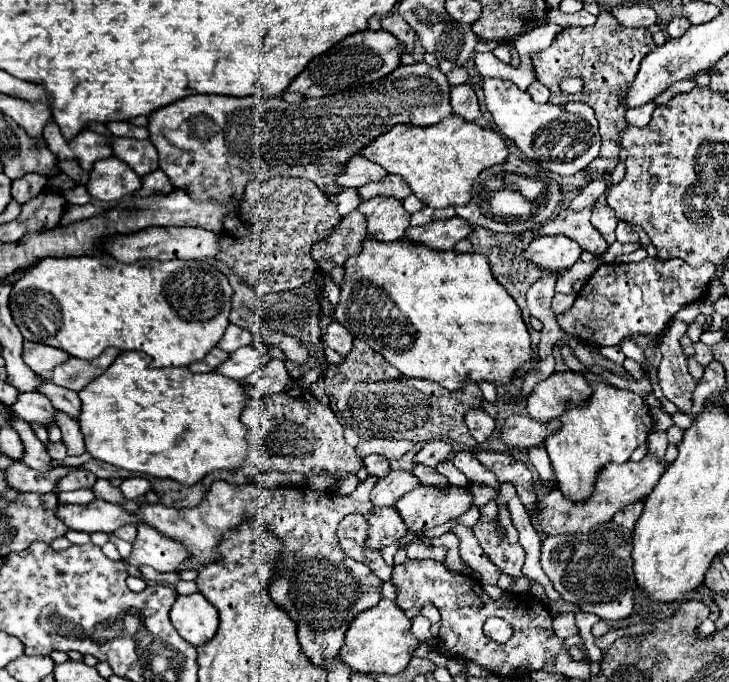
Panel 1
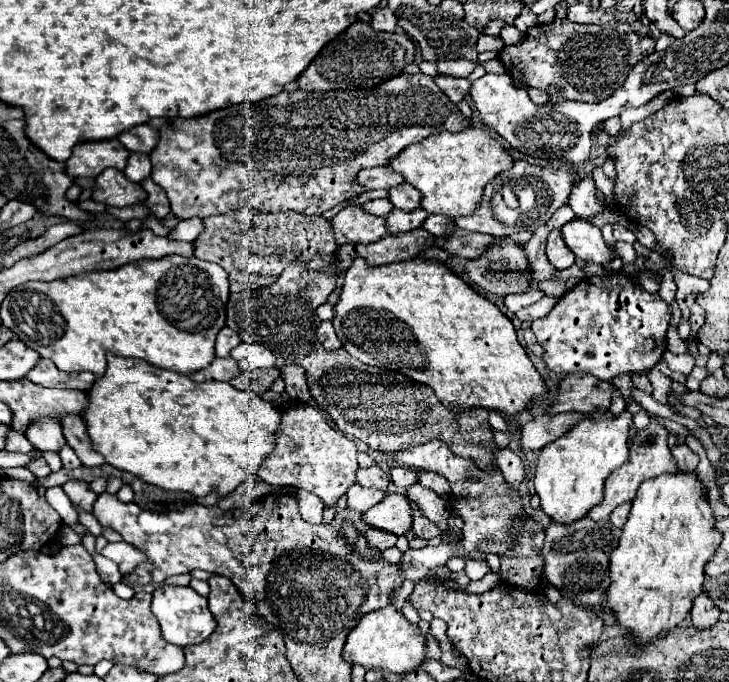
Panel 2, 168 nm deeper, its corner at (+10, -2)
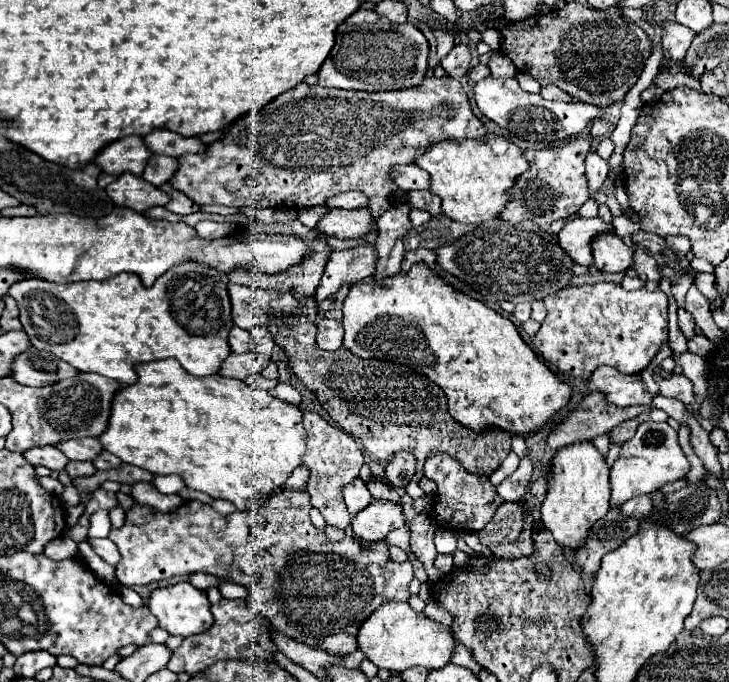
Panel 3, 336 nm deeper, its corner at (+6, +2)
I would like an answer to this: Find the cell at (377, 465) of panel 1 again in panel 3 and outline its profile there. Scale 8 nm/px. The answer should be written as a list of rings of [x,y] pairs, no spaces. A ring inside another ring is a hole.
[[[372,476],[368,482],[368,490],[372,494],[372,498],[384,498],[384,500],[394,500],[394,502],[400,502],[400,494],[394,486],[390,486],[386,480],[378,478],[378,476]]]

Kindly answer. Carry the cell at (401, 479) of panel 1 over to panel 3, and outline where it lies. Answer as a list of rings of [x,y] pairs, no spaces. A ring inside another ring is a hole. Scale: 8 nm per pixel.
[[[362,478],[352,480],[344,488],[344,500],[346,500],[350,516],[356,516],[360,510],[364,510],[372,502],[372,496],[370,496],[370,492],[366,488],[366,482]]]

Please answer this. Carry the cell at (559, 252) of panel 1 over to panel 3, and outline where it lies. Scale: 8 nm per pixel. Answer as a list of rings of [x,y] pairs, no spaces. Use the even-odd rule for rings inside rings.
[[[578,218],[564,224],[558,234],[558,244],[576,264],[590,266],[594,262],[590,240],[602,232],[614,232],[614,226],[604,224],[600,218]]]

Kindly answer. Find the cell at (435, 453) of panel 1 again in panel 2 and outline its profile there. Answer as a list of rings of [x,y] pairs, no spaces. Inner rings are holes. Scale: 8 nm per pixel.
[[[396,466],[390,470],[390,476],[392,476],[392,482],[398,486],[398,488],[408,488],[410,484],[414,484],[418,480],[418,472],[412,470],[412,468],[404,468],[404,466]]]

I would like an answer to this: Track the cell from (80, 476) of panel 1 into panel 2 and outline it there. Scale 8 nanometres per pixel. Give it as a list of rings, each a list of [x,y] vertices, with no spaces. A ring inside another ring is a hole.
[[[68,480],[64,486],[64,492],[68,494],[68,498],[82,510],[90,512],[90,508],[94,506],[94,500],[98,498],[98,494],[94,494],[90,490],[90,486],[86,482],[80,482],[80,480]]]

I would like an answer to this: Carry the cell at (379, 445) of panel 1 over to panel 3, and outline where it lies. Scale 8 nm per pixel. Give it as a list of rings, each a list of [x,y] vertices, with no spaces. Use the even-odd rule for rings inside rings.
[[[446,452],[430,454],[430,458],[424,464],[424,474],[438,484],[433,515],[435,514],[435,520],[439,527],[444,523],[444,527],[447,529],[450,526],[456,530],[478,532],[490,522],[490,518],[494,518],[496,508],[504,502],[488,476],[466,472],[466,468]]]

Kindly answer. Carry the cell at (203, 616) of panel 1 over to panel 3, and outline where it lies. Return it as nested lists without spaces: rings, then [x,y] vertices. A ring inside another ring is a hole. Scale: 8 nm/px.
[[[178,582],[178,584],[172,584],[172,586],[156,588],[150,594],[148,606],[150,606],[152,614],[158,618],[160,628],[164,628],[172,636],[188,638],[188,636],[206,632],[214,624],[214,616],[210,612],[210,602],[208,602],[206,592],[204,590],[198,590],[190,582]]]

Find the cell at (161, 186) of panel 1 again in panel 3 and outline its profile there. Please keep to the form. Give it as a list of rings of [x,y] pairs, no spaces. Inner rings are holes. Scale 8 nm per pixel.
[[[168,182],[166,184],[162,184],[160,186],[168,196],[170,196],[170,202],[164,206],[166,210],[170,210],[170,212],[174,212],[174,214],[192,214],[192,212],[198,212],[198,208],[200,206],[196,206],[194,202],[190,202],[182,192],[178,192],[178,190],[174,190]]]

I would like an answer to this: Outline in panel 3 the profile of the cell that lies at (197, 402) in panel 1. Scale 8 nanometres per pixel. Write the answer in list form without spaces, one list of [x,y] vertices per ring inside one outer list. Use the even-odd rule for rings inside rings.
[[[158,360],[158,362],[140,362],[136,368],[136,374],[138,374],[138,380],[130,386],[122,386],[114,398],[112,398],[112,414],[110,414],[110,420],[108,420],[108,426],[106,430],[102,432],[102,436],[98,436],[98,442],[104,446],[104,450],[112,452],[114,456],[118,456],[122,462],[126,464],[132,464],[132,466],[138,466],[142,470],[148,470],[152,474],[178,474],[188,488],[192,490],[200,490],[200,492],[206,492],[210,494],[212,498],[220,498],[220,500],[228,500],[232,502],[238,510],[248,510],[248,508],[258,508],[260,504],[266,502],[268,494],[276,488],[280,488],[286,478],[292,474],[292,470],[296,466],[302,464],[302,456],[306,452],[306,430],[302,426],[302,412],[300,408],[296,406],[290,406],[274,396],[270,396],[268,392],[264,390],[258,390],[258,388],[252,388],[248,382],[244,380],[234,380],[234,378],[222,378],[218,374],[214,376],[206,376],[206,378],[196,378],[196,376],[190,376],[176,360]]]

